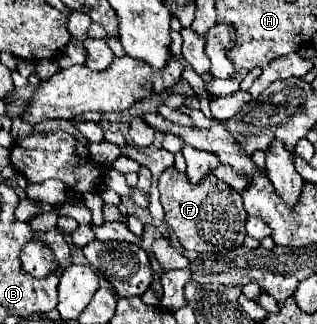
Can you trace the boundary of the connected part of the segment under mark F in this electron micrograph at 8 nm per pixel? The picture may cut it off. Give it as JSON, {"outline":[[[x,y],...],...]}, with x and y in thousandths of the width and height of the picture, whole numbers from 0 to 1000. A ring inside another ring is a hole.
{"outline":[[[530,515],[498,552],[498,590],[524,657],[517,682],[555,719],[580,769],[625,781],[700,781],[763,756],[776,731],[770,688],[782,670],[763,639],[763,608],[681,540],[662,534],[637,559],[606,565],[587,534]]]}

